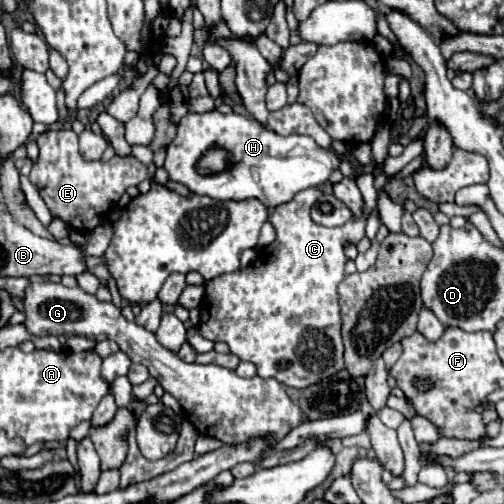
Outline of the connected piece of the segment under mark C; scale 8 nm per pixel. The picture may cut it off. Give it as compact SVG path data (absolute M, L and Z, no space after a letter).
M363 174L357 178L357 186L363 190L363 200L365 200L365 208L363 208L363 218L357 218L357 220L349 220L345 226L339 226L339 228L325 228L325 226L317 226L309 212L311 212L311 206L317 202L317 198L321 196L319 194L319 188L307 188L303 192L297 192L295 198L287 204L281 204L275 208L275 212L271 214L271 224L277 232L277 240L259 250L261 256L257 256L247 268L241 268L241 270L235 270L231 274L223 274L223 276L217 276L215 280L209 280L205 284L205 298L203 298L203 304L201 304L201 322L199 322L199 334L211 342L225 342L229 346L229 350L239 356L241 360L247 360L247 362L253 362L257 366L257 374L261 378L275 378L279 380L283 386L289 386L289 388L307 388L307 386L313 386L317 384L319 380L325 380L337 372L341 372L345 368L343 364L343 338L341 338L341 306L339 306L339 292L337 292L337 286L339 282L343 280L345 276L345 264L347 264L347 256L343 254L343 248L347 242L359 242L363 236L365 236L365 220L367 216L375 210L375 202L377 202L377 192L373 192L373 174Z

